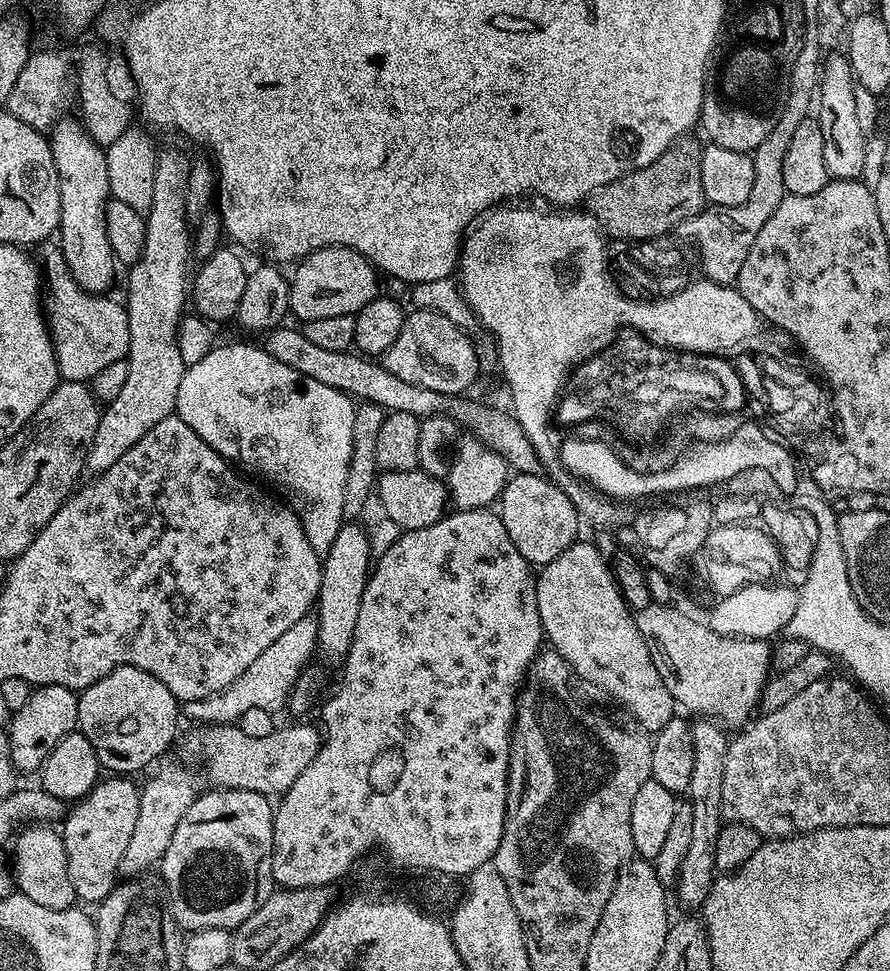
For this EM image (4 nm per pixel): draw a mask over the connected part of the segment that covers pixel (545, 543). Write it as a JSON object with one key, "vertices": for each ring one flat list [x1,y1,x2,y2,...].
{"vertices":[[521,472,513,475,500,491,498,511,510,534,510,542,518,546,518,554,533,566,543,566,554,562,562,550,577,543,576,531,582,527,580,513,574,510,574,502,562,494,562,490,551,479,543,480,543,475]]}

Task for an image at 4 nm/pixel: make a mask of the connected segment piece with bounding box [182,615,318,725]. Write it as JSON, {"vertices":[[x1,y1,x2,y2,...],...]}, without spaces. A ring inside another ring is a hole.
{"vertices":[[311,615,302,617,298,622,294,622,294,626,290,626,290,630,285,630,276,641,271,644,267,650,260,655,247,670,242,670,242,674,238,674,238,678,234,678,234,682,230,682,230,686,226,686,226,690,222,690,213,696,207,696,201,700,185,700,182,704,182,716,188,720,200,720,201,725,206,724,236,724,242,714,246,714,246,710,266,710,267,712,279,713,279,708,289,703,294,686,298,682,298,678,303,674,304,669,309,667,308,660,317,651,316,635,318,634,318,626,315,619]]}

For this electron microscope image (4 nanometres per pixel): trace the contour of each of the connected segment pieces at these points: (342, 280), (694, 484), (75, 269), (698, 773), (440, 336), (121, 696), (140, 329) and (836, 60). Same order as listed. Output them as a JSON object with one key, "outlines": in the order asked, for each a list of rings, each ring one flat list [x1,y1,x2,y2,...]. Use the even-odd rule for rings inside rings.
{"outlines":[[[319,248,312,255,303,257,293,268,296,269,290,272,288,307,291,315,296,315,300,322,314,318,355,316,371,300,375,300,381,291,376,281,377,269,373,268,365,256,349,248]],[[743,422,740,432,732,437,732,441,718,441,714,446,693,447,684,468,673,466,660,473,635,473,628,469,616,456,613,445,604,440,579,440,569,435,568,440,559,441,559,467,571,476,579,476,584,484,599,490,604,496,616,502,632,500,635,496,648,496,651,492,684,492,695,490,704,480,720,480,720,476,732,476,732,472,740,472,740,468,752,468,752,464,760,464,760,468,768,468,776,480,780,480,780,488,792,488,792,464,788,464,788,456,776,448,776,444,768,444,760,432,756,432,756,422]],[[57,119,50,132,54,166,58,170,60,227,58,247,66,266,82,290,104,294,116,280,118,261,106,236,106,206,110,199,108,153,90,138,79,119]],[[700,718,692,724,694,738,694,770,690,777,690,786,686,793,686,802,694,814,694,839,686,850,682,870,674,885,676,896,684,908,703,909,712,881,716,879,716,843,722,827,722,770,726,770,726,750,729,733,715,720]],[[416,308,405,315,402,330,398,338,394,338,394,346,390,346,390,350,384,352,382,363,386,370,390,370,390,374,402,378,402,382,410,382,414,386,426,386,426,390,438,390,447,396,464,394,469,391,467,388,475,382,476,376,481,375,476,344,471,338,467,331,450,322,442,314]],[[122,666,79,693,76,722,81,734,90,738,101,769,109,768,112,774,136,774,132,772,142,771,147,764,155,765,171,746,176,736,176,716,178,720,178,701,154,674]],[[161,151,156,157,156,169,154,170,154,194,150,194,150,210,146,213,144,221,146,222,146,246,142,246,142,258,138,258,136,264,131,265,127,269,128,272,128,300,126,299,126,307,128,310,128,321,130,322,130,346,128,347,128,373,126,374,126,382,122,385,122,391,119,392,118,398,107,401,106,407,101,411,100,421,98,422,98,430,92,439,92,445,88,451,88,459,86,461,87,471,92,474,105,472,110,466,114,466,114,462,118,462,118,458,122,458,122,454,126,454,126,450,130,450,130,446,134,446,134,442,138,442,138,438,142,438,154,426,158,426,158,422,162,422,162,418,173,415,176,411,176,399,178,398,178,385,182,383,182,374,184,373,185,365,182,362,182,350,178,350,178,326,180,325,181,316,185,315,184,300,186,304,186,293,190,288,190,272,188,276,188,252,190,256,190,223,186,216,186,194,187,194,187,176,190,160,183,156,180,152,164,152]],[[847,55,832,56,829,60,827,57,823,61,818,89,818,119,822,126,822,138,826,142,826,170,834,180,861,179,868,164,868,152,864,149,866,133,858,122,858,110,854,110,857,87]]]}

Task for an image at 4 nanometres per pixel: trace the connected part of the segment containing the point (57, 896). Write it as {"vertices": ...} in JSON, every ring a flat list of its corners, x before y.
{"vertices":[[28,826,15,837,14,884,30,902,46,906,49,910,66,910,77,903,76,891,70,883,70,874,66,866,64,838,52,826]]}

